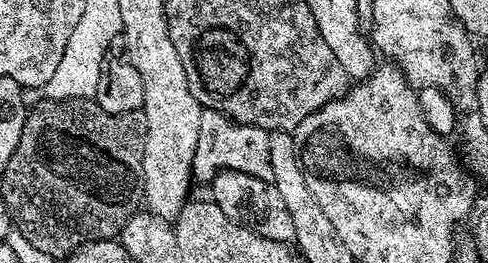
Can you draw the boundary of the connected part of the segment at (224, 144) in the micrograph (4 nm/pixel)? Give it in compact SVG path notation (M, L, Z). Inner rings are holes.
M206 109L201 114L199 123L199 143L195 147L193 160L194 182L212 182L213 176L225 169L243 171L247 175L255 175L255 179L272 182L271 147L269 133L257 125L241 125L231 117L214 109Z

